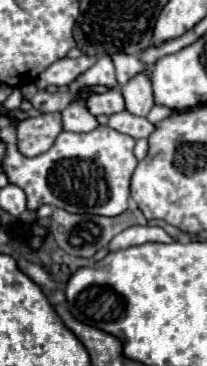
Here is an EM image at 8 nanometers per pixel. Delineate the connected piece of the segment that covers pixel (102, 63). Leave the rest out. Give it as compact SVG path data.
M109 55L99 57L93 67L89 67L75 81L71 81L69 83L69 91L77 91L83 85L107 85L111 89L117 87L115 69L113 69L113 61L109 61Z

